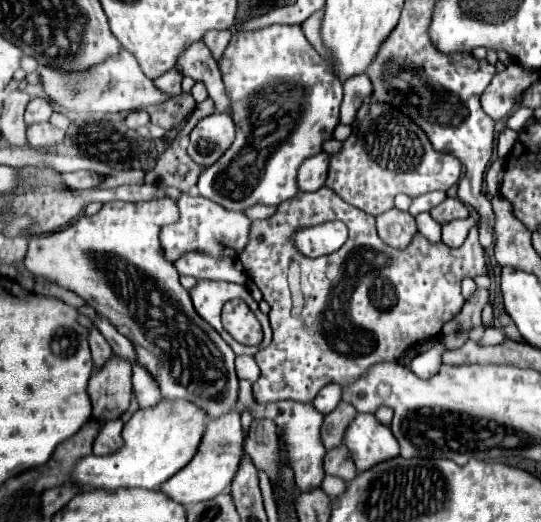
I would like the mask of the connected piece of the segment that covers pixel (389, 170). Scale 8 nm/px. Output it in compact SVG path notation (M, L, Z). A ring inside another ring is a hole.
M362 104L356 116L356 130L344 142L342 152L330 158L326 186L332 188L344 202L378 216L394 206L396 194L420 196L434 190L448 190L458 184L462 164L450 154L436 152L426 134L406 116L388 116L390 104Z

